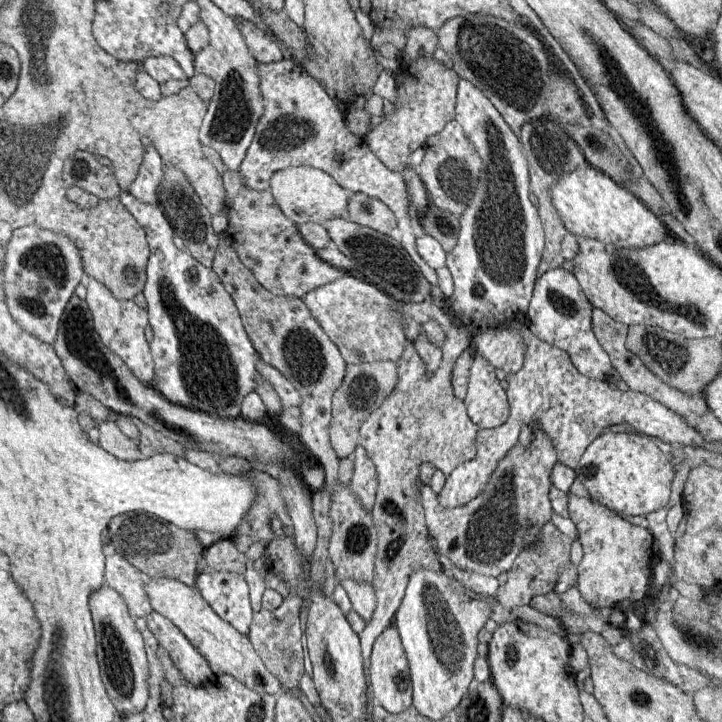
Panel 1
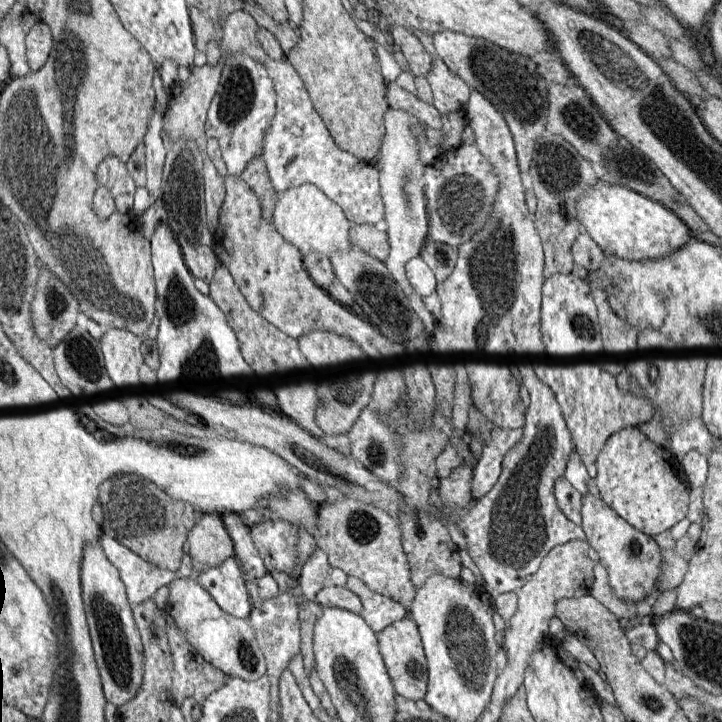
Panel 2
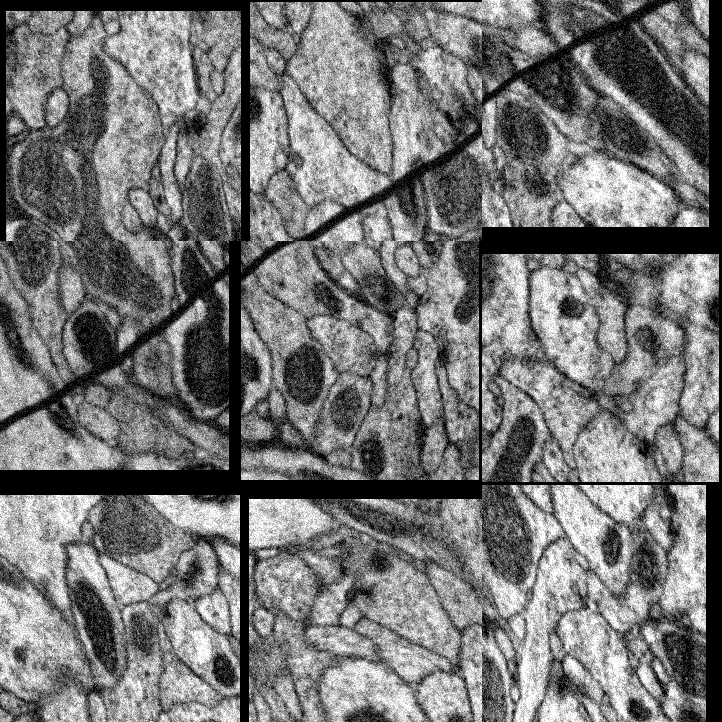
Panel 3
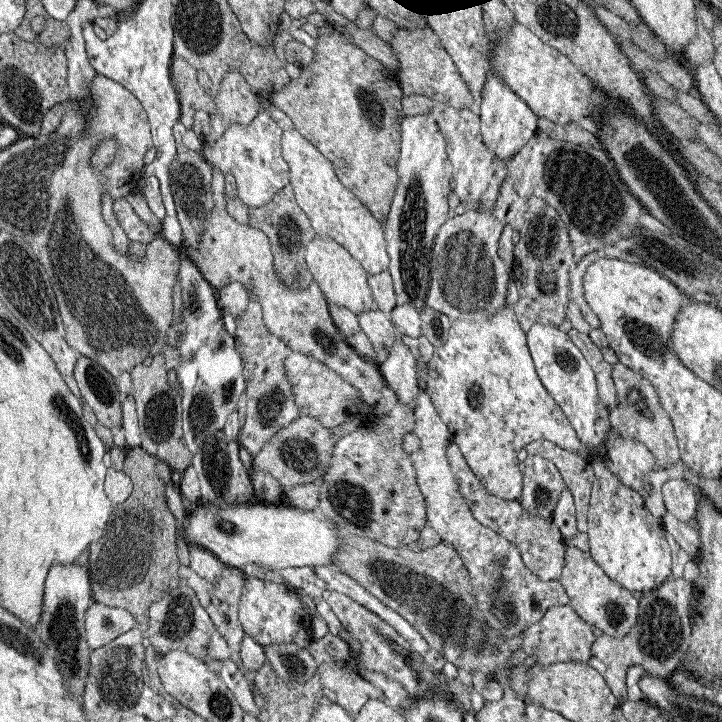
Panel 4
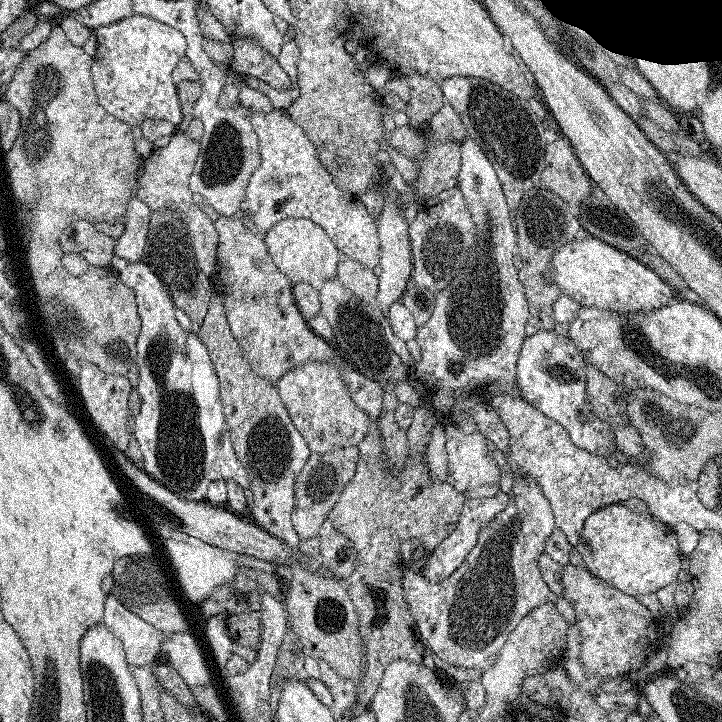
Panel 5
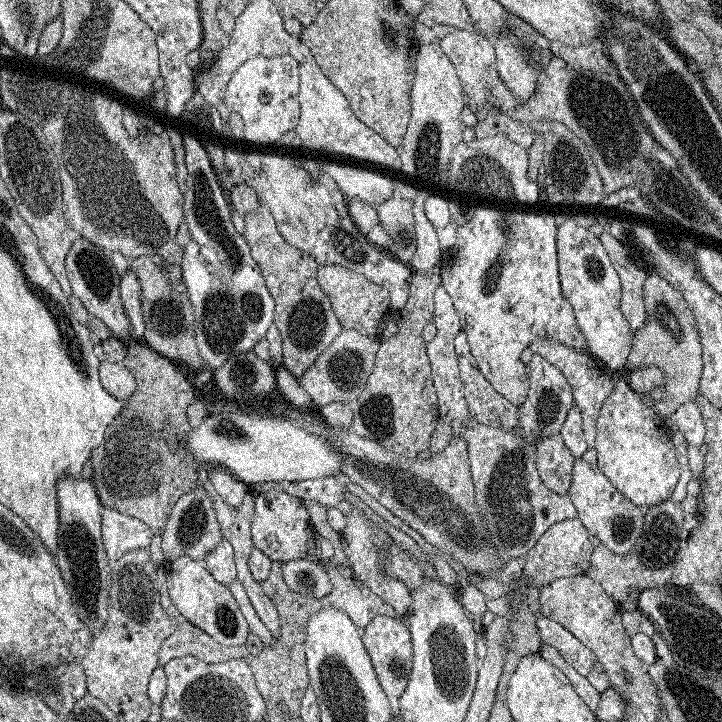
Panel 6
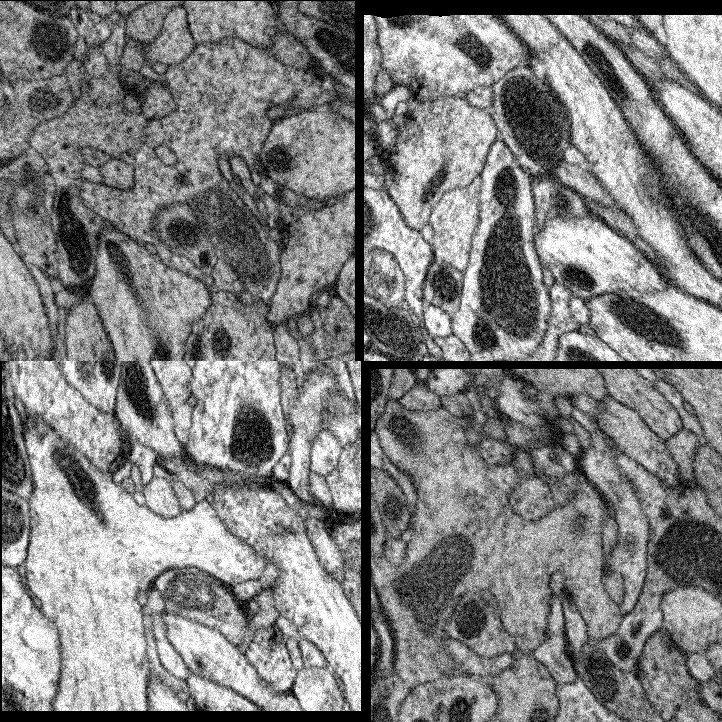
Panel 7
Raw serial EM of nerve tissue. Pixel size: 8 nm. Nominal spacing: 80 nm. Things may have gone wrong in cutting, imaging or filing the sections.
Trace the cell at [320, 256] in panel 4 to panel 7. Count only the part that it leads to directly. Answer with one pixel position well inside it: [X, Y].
[696, 621]

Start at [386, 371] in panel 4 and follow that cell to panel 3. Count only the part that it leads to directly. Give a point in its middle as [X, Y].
[418, 155]

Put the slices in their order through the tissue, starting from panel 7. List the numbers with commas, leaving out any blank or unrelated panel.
7, 1, 5, 2, 3, 6, 4

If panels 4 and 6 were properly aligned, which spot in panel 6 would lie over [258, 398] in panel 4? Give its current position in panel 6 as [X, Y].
[292, 315]

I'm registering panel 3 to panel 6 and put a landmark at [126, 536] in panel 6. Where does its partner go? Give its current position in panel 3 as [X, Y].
[130, 584]

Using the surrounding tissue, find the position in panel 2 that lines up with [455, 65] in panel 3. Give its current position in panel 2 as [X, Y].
[462, 81]

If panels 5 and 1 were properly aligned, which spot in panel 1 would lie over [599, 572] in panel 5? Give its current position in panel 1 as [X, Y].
[599, 496]

